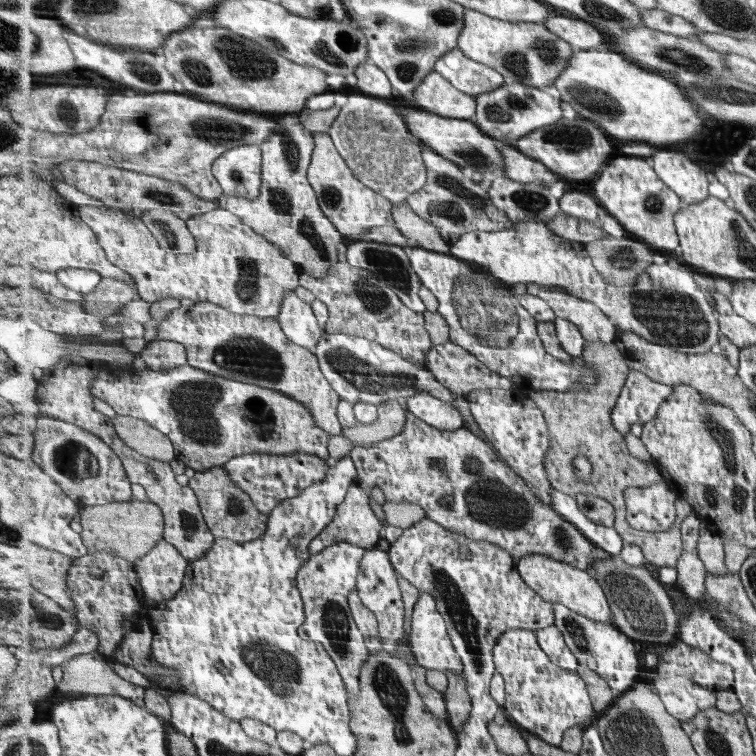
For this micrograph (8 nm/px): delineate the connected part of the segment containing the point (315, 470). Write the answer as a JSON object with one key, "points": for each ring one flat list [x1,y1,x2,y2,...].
{"points":[[298,453,291,457,276,456,271,454,249,454,231,459,225,470,229,472,231,480,251,496,255,506,269,515,273,508,282,501,299,496,312,484,320,483,325,479,331,462,318,457]]}

